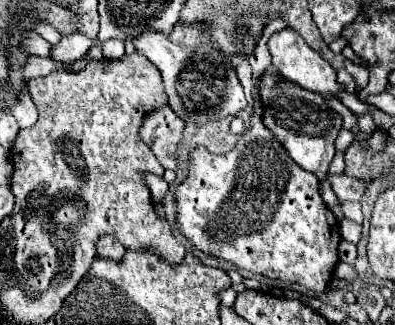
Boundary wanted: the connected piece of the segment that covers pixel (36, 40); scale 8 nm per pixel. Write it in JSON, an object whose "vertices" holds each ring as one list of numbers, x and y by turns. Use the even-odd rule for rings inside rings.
{"vertices":[[23,33,23,45,29,53,39,57,51,57,51,45,37,33]]}

